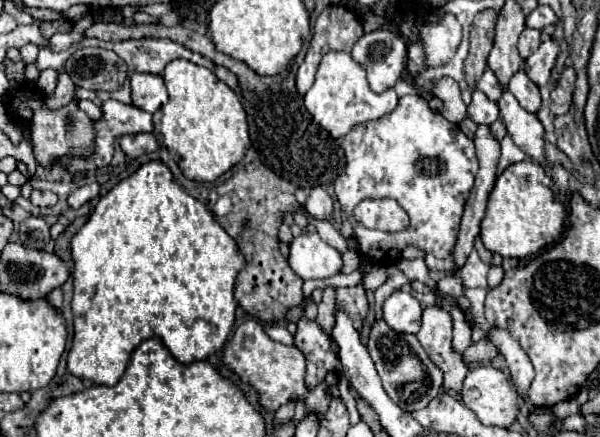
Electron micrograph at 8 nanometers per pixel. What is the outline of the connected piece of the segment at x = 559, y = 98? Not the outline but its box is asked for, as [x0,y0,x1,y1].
[551,66,577,116]

